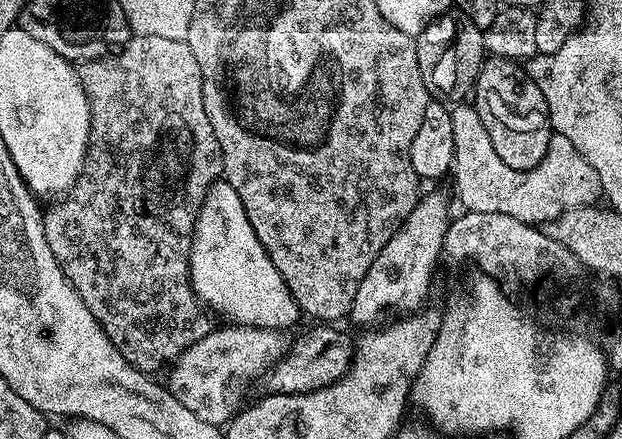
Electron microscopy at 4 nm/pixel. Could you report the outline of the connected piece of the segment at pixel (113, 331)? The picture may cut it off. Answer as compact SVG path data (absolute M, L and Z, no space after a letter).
M141 34L129 37L126 45L121 46L119 50L115 51L111 56L106 58L96 58L93 62L83 63L79 67L78 73L80 75L80 83L88 97L90 104L90 120L92 127L90 128L90 136L88 137L88 155L84 158L84 167L78 176L78 180L72 185L71 190L63 195L62 200L56 200L51 203L52 206L47 207L44 214L44 231L46 232L46 244L50 244L50 252L54 252L54 256L58 260L58 264L62 268L62 272L68 278L68 283L78 292L78 296L82 296L82 300L86 304L86 308L90 308L90 312L94 316L94 320L98 320L98 324L106 332L106 336L114 344L114 348L118 348L118 352L122 352L122 356L134 368L145 372L153 372L152 370L163 371L165 367L176 361L180 357L180 353L186 348L190 348L194 344L198 344L198 340L202 340L211 333L214 329L214 323L211 322L209 311L205 309L196 293L192 291L192 281L188 275L188 261L190 260L190 252L192 251L192 234L196 231L196 221L200 216L200 209L202 208L206 196L210 192L212 185L221 181L224 172L224 157L222 156L222 148L218 144L218 136L214 136L214 128L210 125L210 116L206 116L206 104L202 100L202 68L198 68L198 60L194 56L194 52L190 52L187 41L185 40L166 40L163 36L142 36Z

